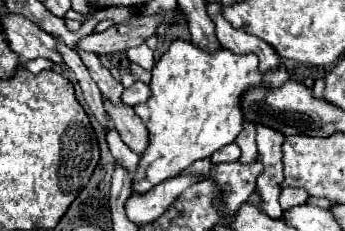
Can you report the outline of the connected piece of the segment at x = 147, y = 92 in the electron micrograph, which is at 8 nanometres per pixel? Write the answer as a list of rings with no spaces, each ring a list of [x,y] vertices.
[[[135,81],[129,89],[125,89],[123,91],[123,95],[121,95],[121,99],[125,101],[125,105],[135,105],[135,103],[143,103],[143,101],[147,101],[151,97],[151,87],[149,85],[145,85],[145,83],[141,83],[141,81]]]

